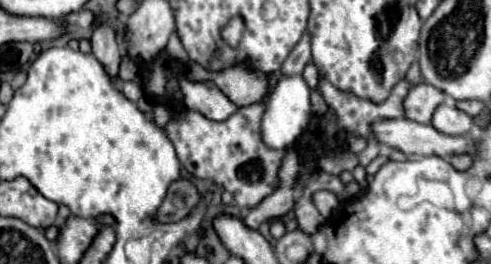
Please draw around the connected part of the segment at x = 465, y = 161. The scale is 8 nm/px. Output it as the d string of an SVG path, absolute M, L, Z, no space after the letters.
M469 154L451 156L451 158L447 158L447 162L449 162L455 170L459 170L459 172L467 172L467 170L473 166L473 158L471 158Z

